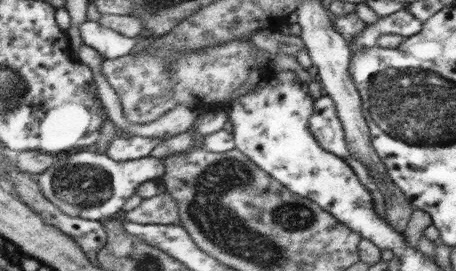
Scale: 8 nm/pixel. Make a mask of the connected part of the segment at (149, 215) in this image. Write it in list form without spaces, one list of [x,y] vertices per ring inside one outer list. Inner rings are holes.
[[[167,191],[152,198],[143,199],[138,207],[126,211],[124,218],[136,224],[163,225],[174,224],[180,220],[176,202]]]

